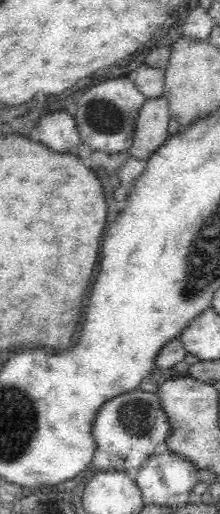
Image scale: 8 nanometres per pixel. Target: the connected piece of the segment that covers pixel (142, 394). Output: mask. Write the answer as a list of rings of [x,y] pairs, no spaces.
[[[140,389],[109,399],[99,409],[93,426],[97,449],[108,454],[111,469],[123,470],[133,475],[137,474],[151,455],[165,449],[165,442],[172,431],[171,422],[159,396],[155,392]]]

